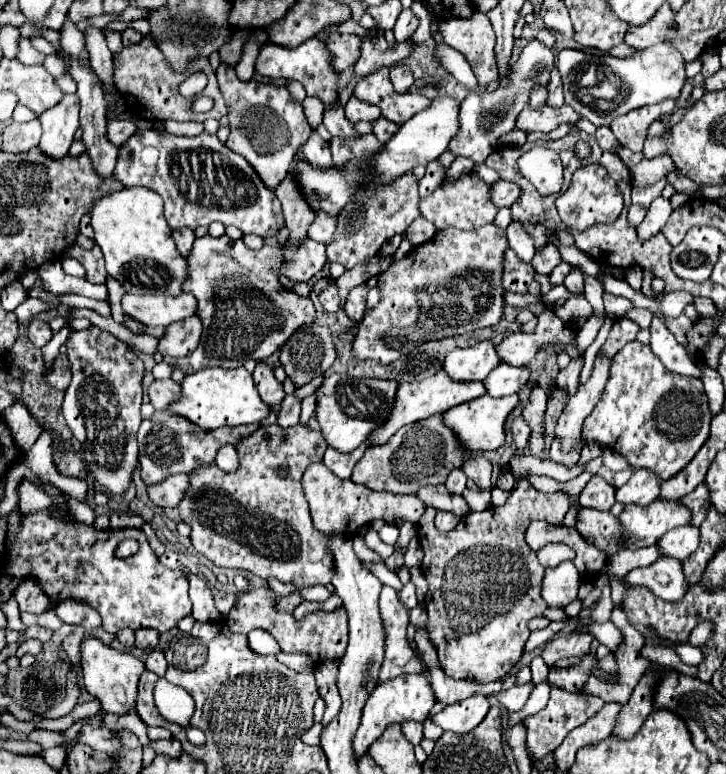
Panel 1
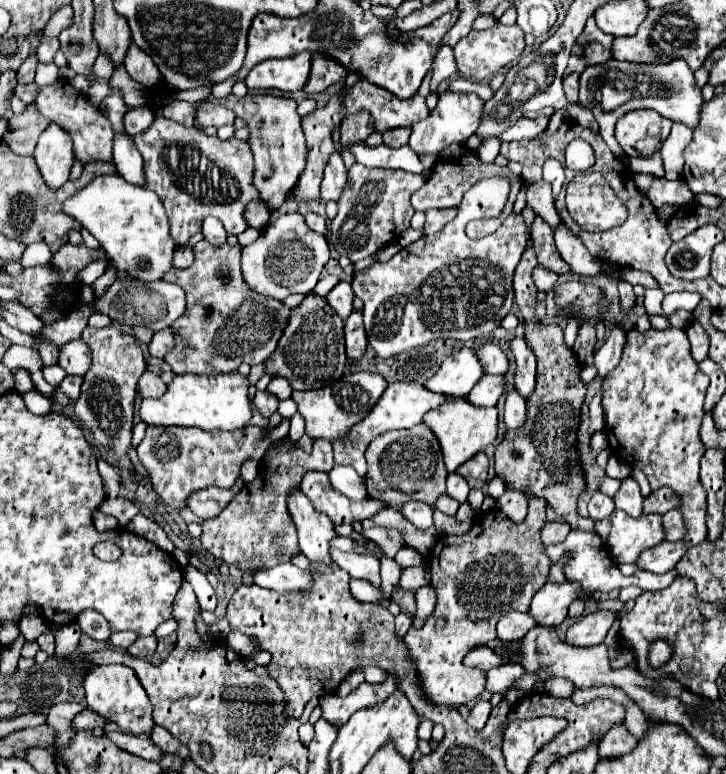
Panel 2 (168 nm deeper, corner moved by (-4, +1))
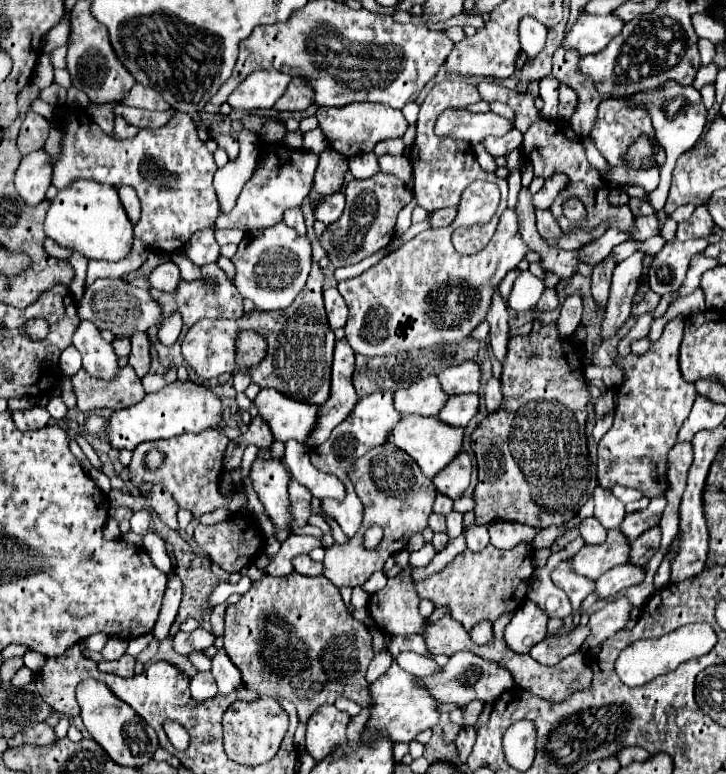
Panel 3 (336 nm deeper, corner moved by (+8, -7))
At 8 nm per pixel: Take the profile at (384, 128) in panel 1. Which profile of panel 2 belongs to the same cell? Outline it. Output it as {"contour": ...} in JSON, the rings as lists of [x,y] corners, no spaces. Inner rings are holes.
{"contour":[[[399,127],[399,129],[391,129],[383,133],[383,143],[389,147],[403,147],[407,145],[411,135],[411,127]]]}

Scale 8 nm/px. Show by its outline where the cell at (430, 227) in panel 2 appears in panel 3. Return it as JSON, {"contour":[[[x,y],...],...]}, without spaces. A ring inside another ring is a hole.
{"contour":[[[447,207],[447,209],[439,209],[435,213],[431,213],[429,217],[429,225],[431,229],[437,229],[437,227],[447,227],[457,215],[457,207]]]}

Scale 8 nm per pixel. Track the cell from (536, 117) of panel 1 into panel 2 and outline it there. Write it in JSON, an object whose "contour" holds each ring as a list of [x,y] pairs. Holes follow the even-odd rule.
{"contour":[[[539,115],[535,119],[521,117],[515,125],[511,125],[507,131],[499,135],[501,141],[521,141],[521,139],[533,139],[547,127],[547,121]]]}

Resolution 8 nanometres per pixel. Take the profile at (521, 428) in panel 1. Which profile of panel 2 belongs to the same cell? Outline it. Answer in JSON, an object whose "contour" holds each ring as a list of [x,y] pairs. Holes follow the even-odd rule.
{"contour":[[[515,389],[507,391],[503,421],[505,421],[507,429],[517,429],[517,427],[521,427],[525,423],[525,399]]]}

